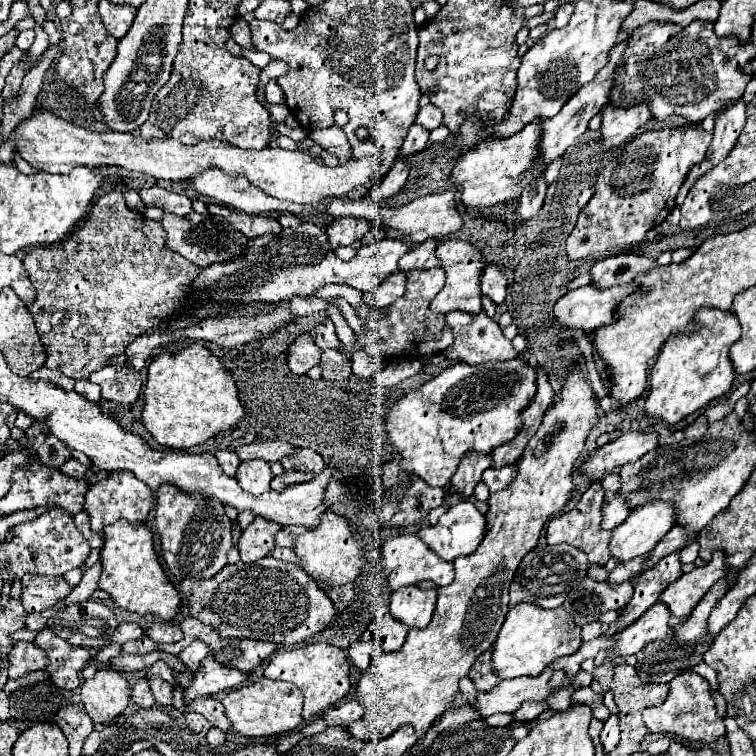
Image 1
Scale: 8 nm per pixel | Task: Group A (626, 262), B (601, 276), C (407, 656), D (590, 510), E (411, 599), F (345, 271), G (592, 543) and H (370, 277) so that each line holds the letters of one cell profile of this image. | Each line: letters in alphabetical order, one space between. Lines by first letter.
A B
C
D G
E
F H

